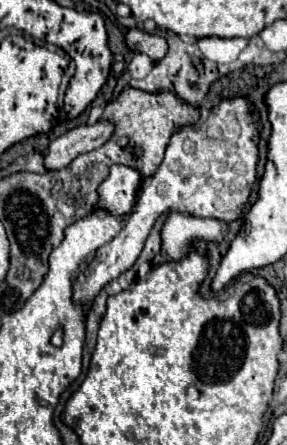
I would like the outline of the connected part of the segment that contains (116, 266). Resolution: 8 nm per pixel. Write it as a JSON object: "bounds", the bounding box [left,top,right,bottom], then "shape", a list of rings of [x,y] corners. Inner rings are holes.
{"bounds":[72,98,260,308],"shape":[[[244,98],[224,100],[212,108],[204,124],[182,128],[172,136],[158,172],[142,186],[136,210],[126,218],[122,230],[108,244],[98,248],[90,266],[76,278],[72,286],[72,300],[76,304],[88,308],[108,282],[132,268],[144,248],[148,232],[162,212],[178,210],[182,214],[218,218],[226,222],[236,220],[242,214],[256,180],[256,138],[260,130],[248,110],[250,104]],[[236,112],[240,112],[240,118]]]}

